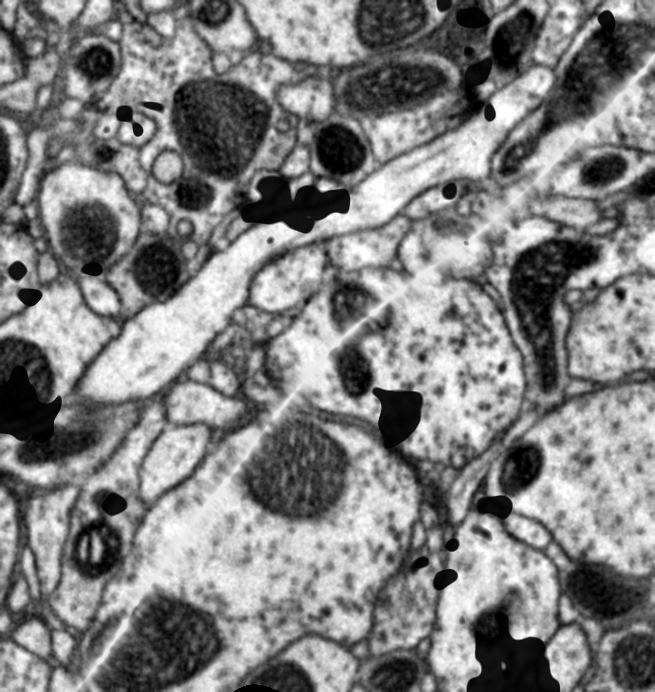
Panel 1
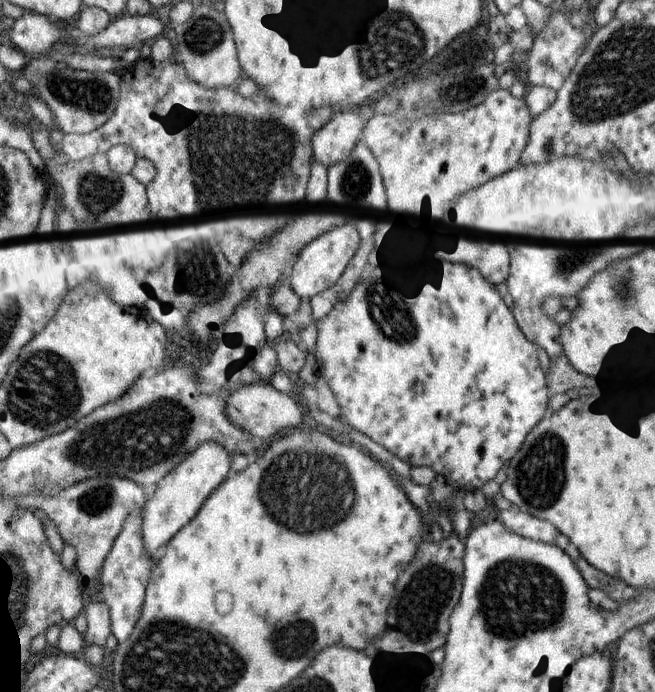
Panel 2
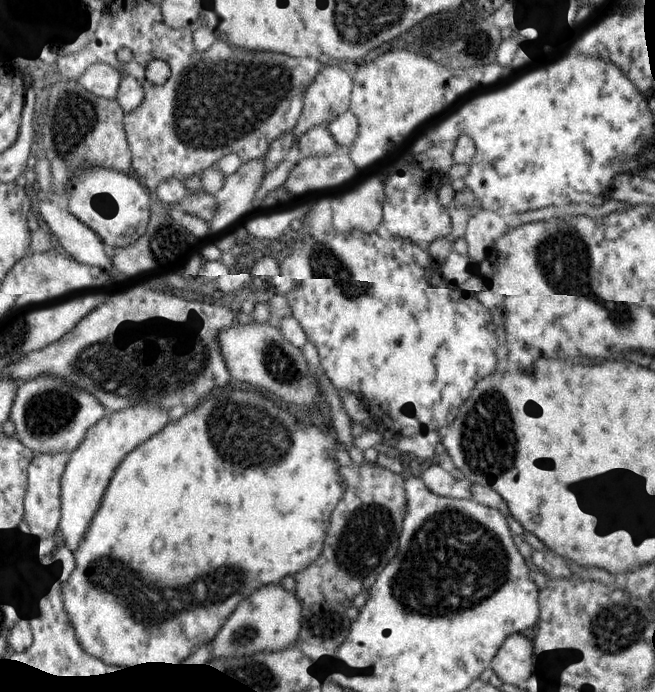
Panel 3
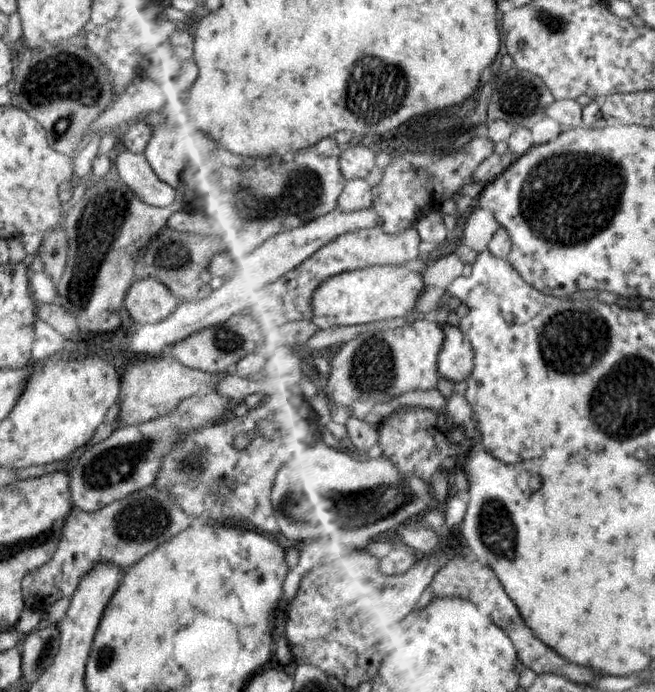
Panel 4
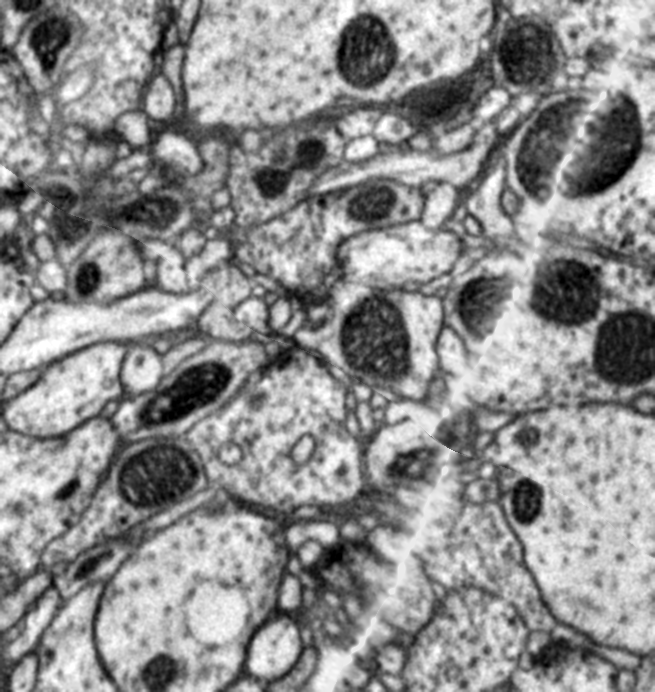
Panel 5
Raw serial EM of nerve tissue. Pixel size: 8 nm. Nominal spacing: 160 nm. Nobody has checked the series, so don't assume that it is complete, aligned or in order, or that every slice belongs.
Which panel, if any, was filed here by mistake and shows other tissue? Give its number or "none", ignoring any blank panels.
none

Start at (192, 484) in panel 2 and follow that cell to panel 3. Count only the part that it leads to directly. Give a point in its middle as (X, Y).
(88, 471)

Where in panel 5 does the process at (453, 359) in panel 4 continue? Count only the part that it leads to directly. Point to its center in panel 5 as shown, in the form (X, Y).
(450, 350)

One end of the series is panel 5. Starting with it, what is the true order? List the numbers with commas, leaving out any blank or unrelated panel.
5, 4, 3, 2, 1

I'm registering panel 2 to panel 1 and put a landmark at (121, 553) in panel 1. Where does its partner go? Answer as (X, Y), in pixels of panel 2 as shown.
(156, 561)

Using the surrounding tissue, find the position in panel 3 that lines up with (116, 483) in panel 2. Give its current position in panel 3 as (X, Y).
(61, 409)

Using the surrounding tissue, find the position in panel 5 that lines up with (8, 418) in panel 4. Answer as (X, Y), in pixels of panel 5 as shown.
(21, 377)

